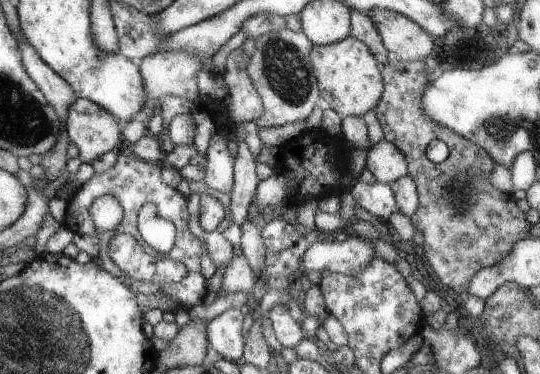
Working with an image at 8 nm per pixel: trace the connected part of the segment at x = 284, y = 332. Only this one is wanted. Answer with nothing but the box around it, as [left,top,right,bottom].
[267,304,305,349]

